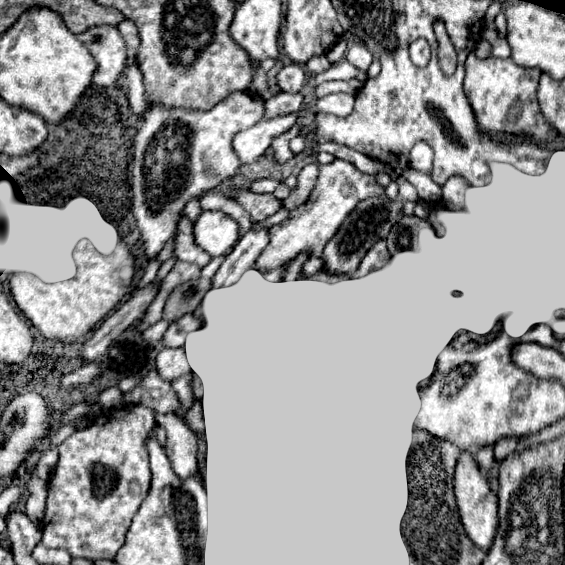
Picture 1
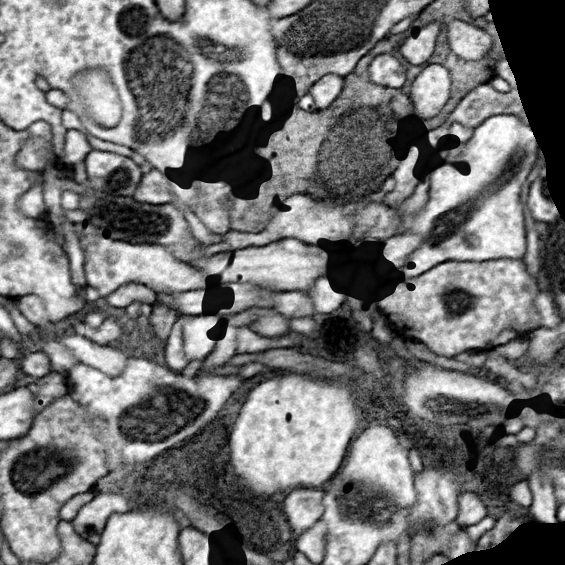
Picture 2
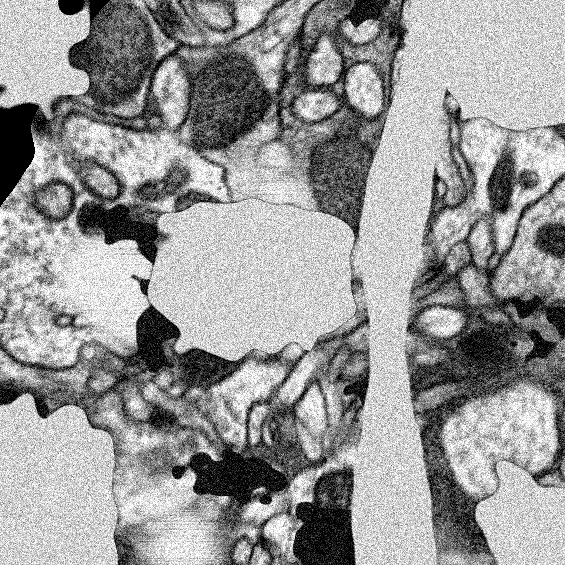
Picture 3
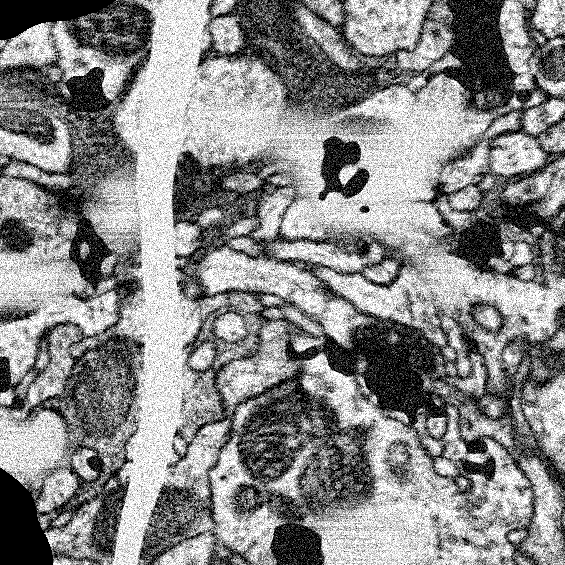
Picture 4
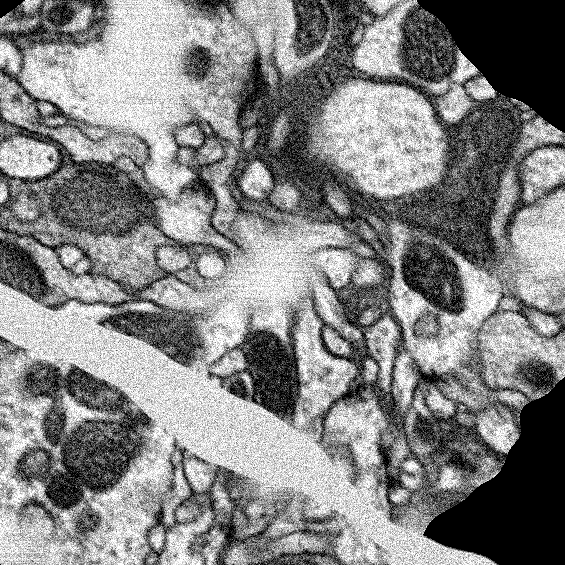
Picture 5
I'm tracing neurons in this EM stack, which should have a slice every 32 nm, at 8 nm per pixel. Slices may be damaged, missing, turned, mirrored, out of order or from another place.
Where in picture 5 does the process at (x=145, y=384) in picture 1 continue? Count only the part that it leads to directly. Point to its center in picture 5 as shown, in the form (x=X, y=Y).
(x=212, y=151)

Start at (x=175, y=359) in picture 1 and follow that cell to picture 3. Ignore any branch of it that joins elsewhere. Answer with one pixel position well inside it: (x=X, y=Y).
(x=437, y=323)

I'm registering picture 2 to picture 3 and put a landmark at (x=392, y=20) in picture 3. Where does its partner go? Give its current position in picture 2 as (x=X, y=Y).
(x=495, y=57)

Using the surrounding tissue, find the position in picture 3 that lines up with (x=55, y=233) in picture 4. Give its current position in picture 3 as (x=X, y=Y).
(x=528, y=270)

